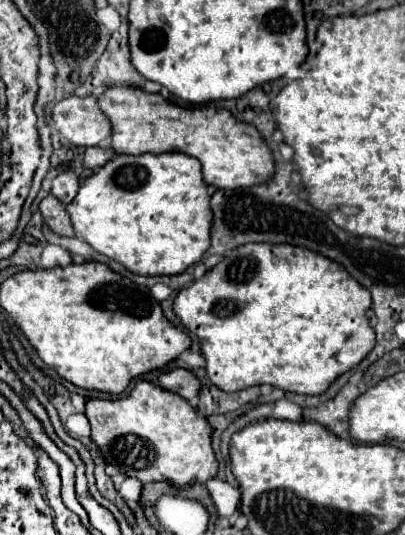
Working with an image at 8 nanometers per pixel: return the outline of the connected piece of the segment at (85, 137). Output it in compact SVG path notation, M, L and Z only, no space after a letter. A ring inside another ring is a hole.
M94 96L62 98L52 108L52 124L78 148L98 146L110 140L110 124L104 120L100 108L96 108Z

